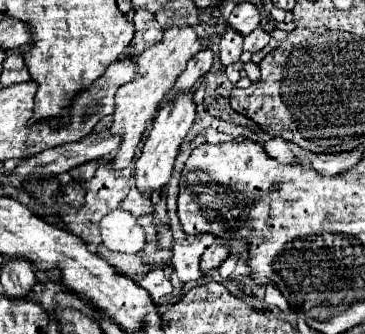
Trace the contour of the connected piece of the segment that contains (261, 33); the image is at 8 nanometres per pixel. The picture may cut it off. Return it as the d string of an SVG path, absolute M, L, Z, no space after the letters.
M258 27L258 29L254 29L252 33L248 33L248 35L244 37L244 49L250 51L250 53L256 53L256 51L260 51L262 47L266 47L270 39L272 39L272 37L270 37L262 27Z

